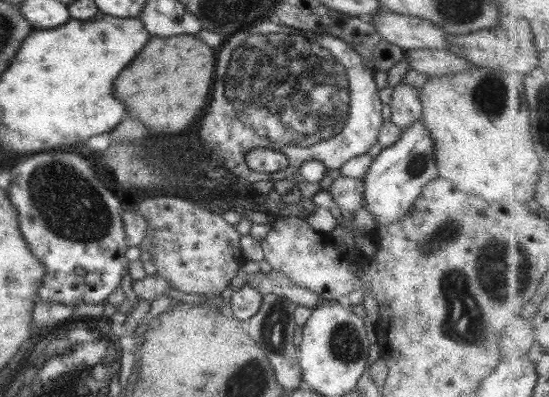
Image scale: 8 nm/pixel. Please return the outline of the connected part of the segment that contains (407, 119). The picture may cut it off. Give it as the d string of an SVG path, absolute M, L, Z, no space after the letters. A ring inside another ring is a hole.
M401 82L394 86L389 109L390 121L398 129L406 129L409 125L418 121L421 116L421 103L417 89Z

